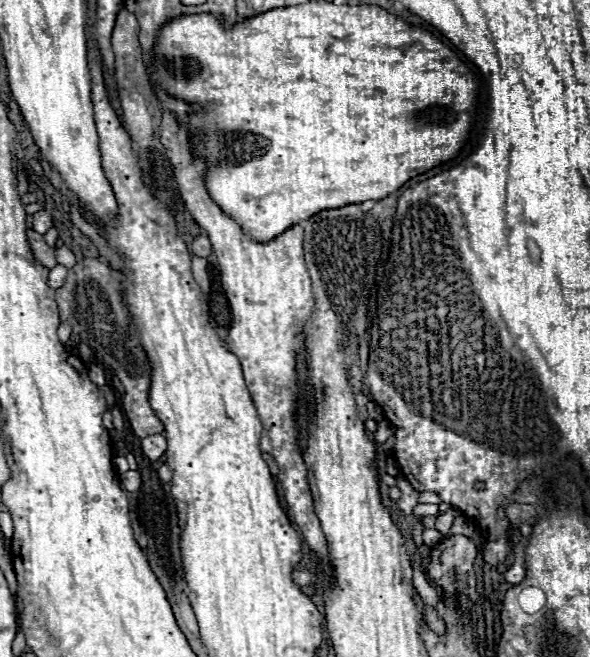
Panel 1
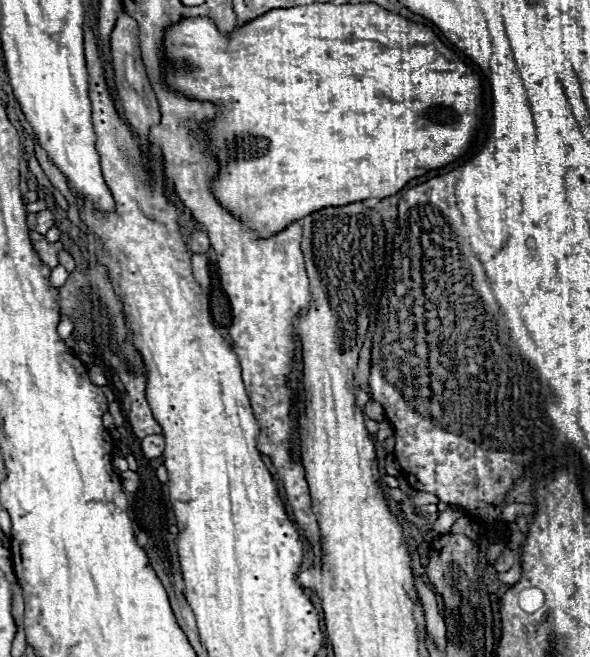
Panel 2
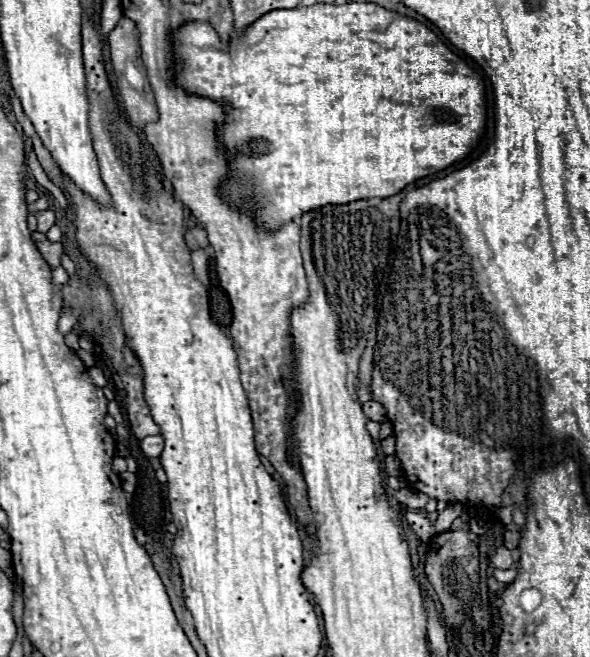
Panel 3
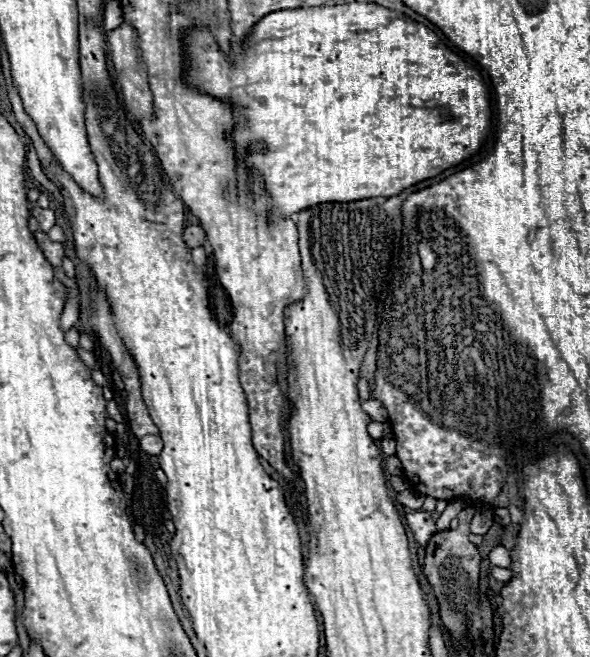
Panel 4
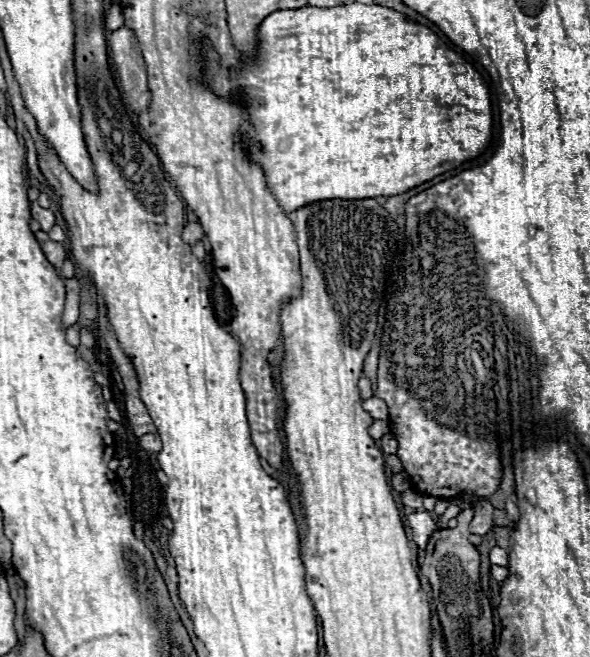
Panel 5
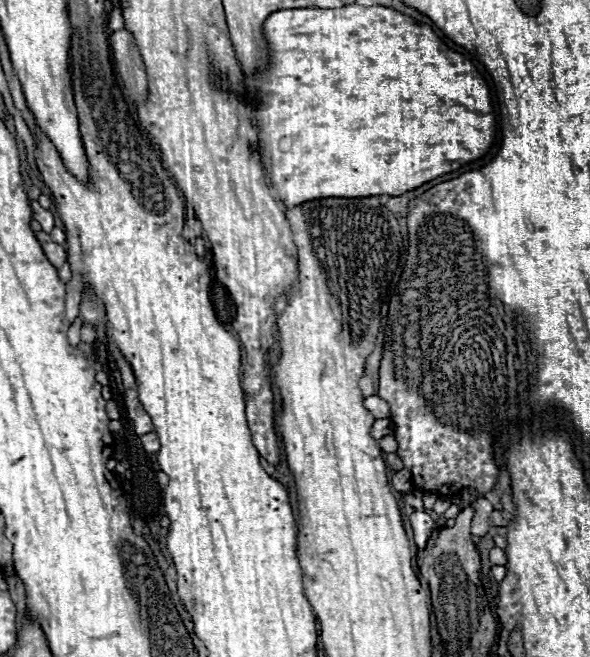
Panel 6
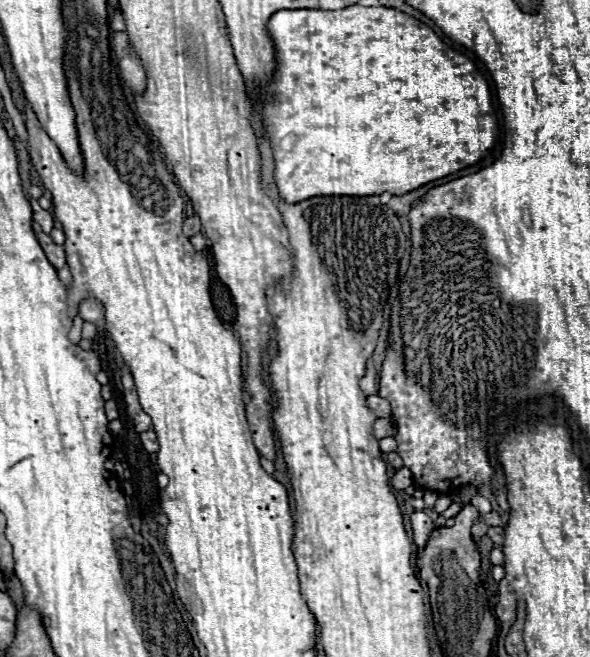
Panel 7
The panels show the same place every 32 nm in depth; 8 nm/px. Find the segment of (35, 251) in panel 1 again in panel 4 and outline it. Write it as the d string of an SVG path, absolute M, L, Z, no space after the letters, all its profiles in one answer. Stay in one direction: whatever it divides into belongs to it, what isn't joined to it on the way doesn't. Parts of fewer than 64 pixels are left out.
M34 232L34 238L36 238L40 250L44 252L46 260L48 260L54 268L62 266L62 258L64 258L64 248L62 248L62 244L60 244L60 242L52 242L44 232Z

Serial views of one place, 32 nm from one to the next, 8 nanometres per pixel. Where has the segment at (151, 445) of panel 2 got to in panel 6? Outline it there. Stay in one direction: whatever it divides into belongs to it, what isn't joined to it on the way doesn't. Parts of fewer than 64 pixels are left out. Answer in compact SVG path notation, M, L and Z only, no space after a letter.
M156 432L142 434L142 436L140 436L140 442L142 442L144 450L148 450L148 452L158 452L158 450L160 450L160 440L158 440Z

